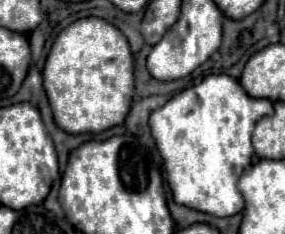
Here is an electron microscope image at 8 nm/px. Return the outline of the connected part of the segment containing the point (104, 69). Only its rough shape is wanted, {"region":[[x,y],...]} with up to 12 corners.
{"region":[[105,19],[65,27],[43,67],[67,133],[121,125],[133,53]]}

